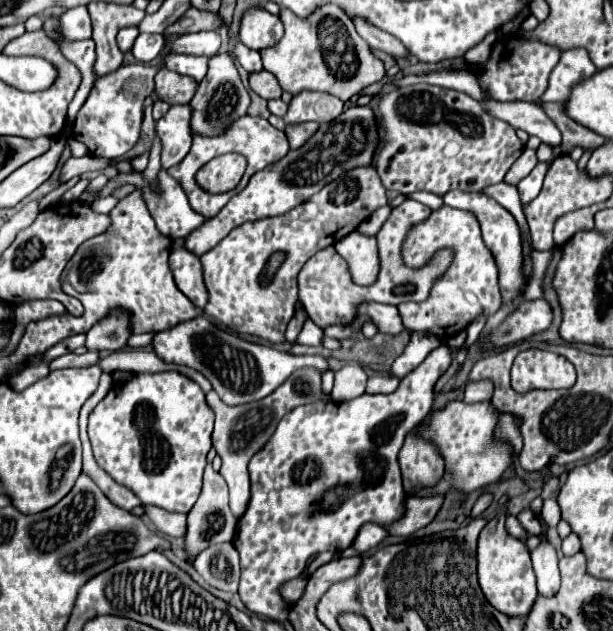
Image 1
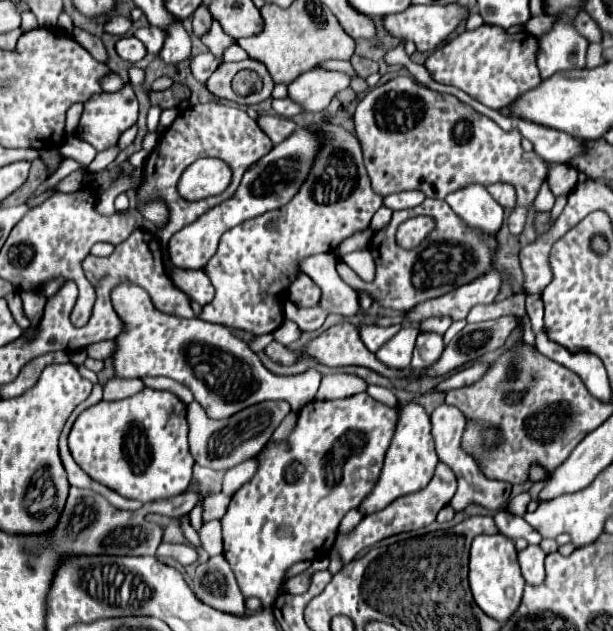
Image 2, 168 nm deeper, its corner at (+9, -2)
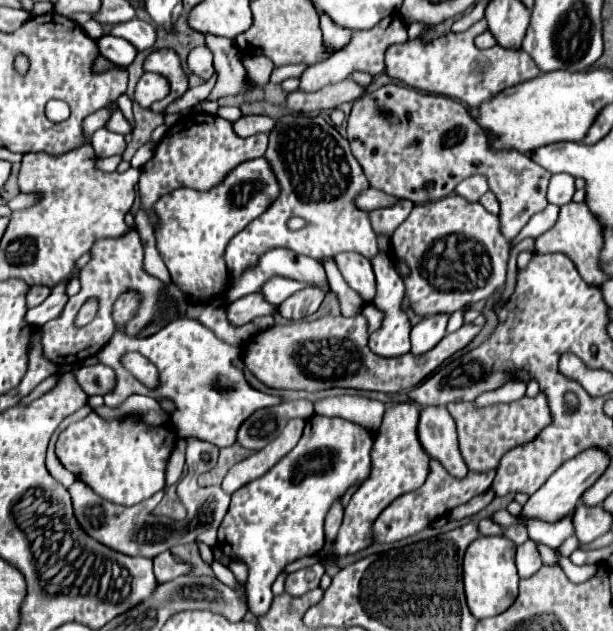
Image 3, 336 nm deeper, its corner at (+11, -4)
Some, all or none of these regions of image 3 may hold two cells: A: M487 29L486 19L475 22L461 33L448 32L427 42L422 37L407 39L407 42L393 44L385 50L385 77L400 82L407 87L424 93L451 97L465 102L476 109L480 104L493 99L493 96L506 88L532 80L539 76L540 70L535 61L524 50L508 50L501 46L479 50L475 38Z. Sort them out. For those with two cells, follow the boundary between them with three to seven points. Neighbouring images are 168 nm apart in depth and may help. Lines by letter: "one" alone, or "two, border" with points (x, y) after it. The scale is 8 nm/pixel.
A: one

